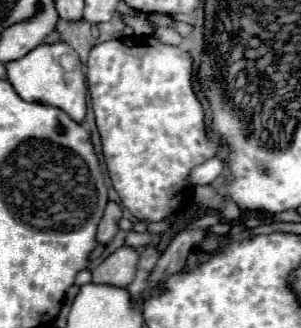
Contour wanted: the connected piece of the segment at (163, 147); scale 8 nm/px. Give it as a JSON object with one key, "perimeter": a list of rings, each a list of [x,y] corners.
{"perimeter":[[[153,36],[107,40],[97,44],[89,54],[87,86],[101,136],[105,166],[123,206],[139,220],[159,222],[171,212],[183,210],[191,196],[189,186],[185,186],[191,168],[217,154],[217,144],[207,140],[203,108],[191,88],[191,66],[193,60],[187,52],[177,46],[165,46]]]}

